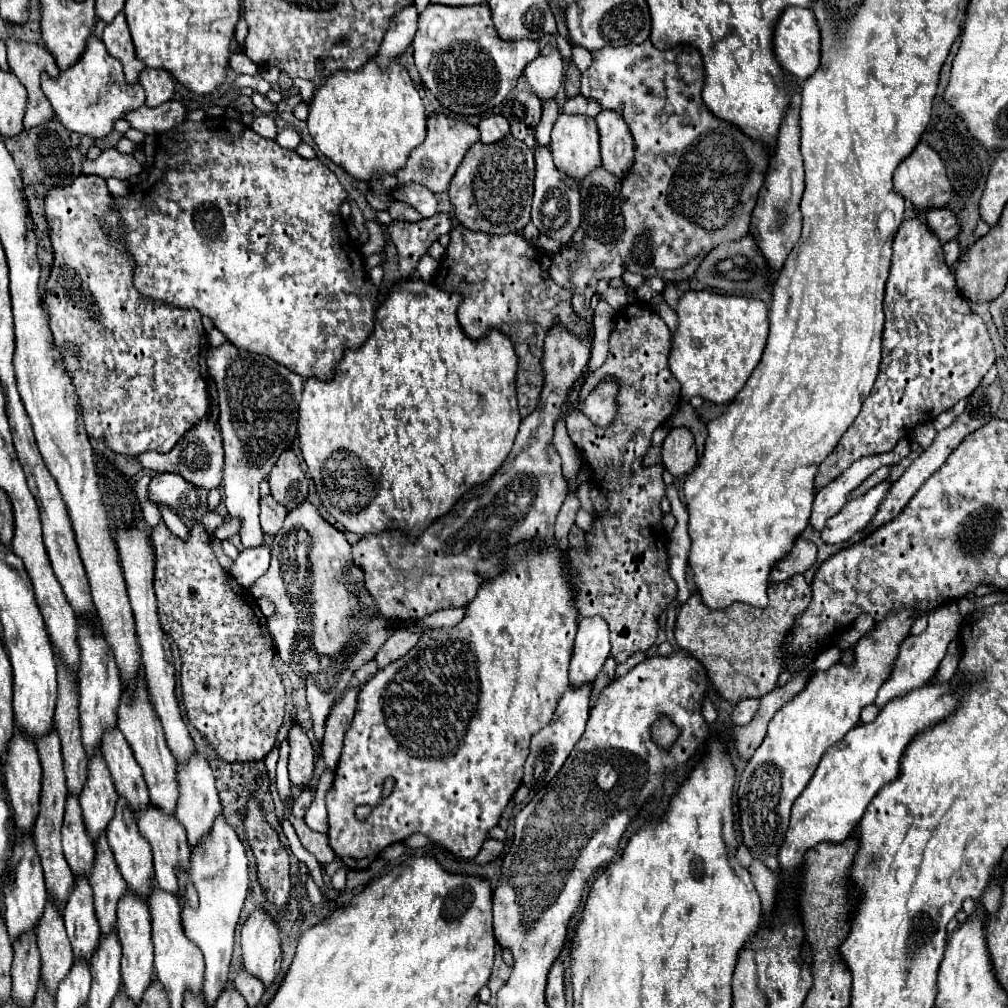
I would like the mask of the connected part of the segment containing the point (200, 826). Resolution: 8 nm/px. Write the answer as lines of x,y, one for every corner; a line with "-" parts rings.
198,751
186,763
176,763
176,771
178,771
178,811
176,811
176,815
188,831
190,845
196,845
198,839
206,831
210,831
216,815
222,809
218,791
216,791
216,783
214,783
214,773
212,773
206,757

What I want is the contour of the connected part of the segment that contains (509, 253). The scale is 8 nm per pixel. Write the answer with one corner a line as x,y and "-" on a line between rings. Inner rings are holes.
458,225
452,231
448,255
440,263
440,275
436,275
432,281
444,291
462,293
460,325
468,337
478,341
490,329
498,329
518,347
516,393
522,417
528,417
536,409
544,387
542,355
548,329
554,325
564,325
578,337
584,337
586,333
592,335
592,327
574,315
570,303
572,295
550,279
548,265
550,257
538,255
538,251
518,233
494,237
488,233
474,233
-
526,345
530,345
530,353
526,353

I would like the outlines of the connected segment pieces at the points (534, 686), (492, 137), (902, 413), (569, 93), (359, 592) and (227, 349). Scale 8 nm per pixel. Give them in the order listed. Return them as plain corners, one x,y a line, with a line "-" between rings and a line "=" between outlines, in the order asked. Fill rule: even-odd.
518,545
508,551
508,569
500,575
496,575
492,581
482,583
478,589
476,597
472,603
466,607
466,617
452,629
434,629
434,631
424,631
420,641
400,659
392,661
390,665
378,669
378,673
360,689
358,695
358,705
356,705
356,715
352,721
352,727
346,733
344,739
344,749
340,755
340,763
336,767
336,777
326,793
326,807
328,807
328,839
330,847
334,853
342,859
342,863
352,869
352,871
364,871
370,867
370,863
392,843
400,843
406,837
414,833
424,833
428,839
434,843
446,847
450,853
454,853
460,859
474,859
476,853
480,851
484,839
488,837
488,831
498,825
498,819
512,799
514,791
522,785
522,771
524,771
524,761
528,757
528,745
530,737
540,731
546,723
550,723
554,707
568,687
568,663
572,657
572,645
576,637
576,627
578,627
578,611
574,605
574,595
570,587
570,577
562,573
564,561
562,561
562,551
552,545
552,547
542,547
538,551
524,551
524,545
-
394,777
396,787
388,799
382,799
382,783
-
358,805
370,805
372,813
364,821
356,821
356,807
=
490,115
490,117
482,119
478,129
482,135
482,139
480,139
482,143
496,143
496,141
504,139
506,135
510,135
510,123
502,115
=
920,217
906,219
894,237
884,315
878,379
856,421
820,465
816,489
826,487
856,459
892,451
898,439
910,437
918,423
970,397
996,361
986,323
958,295
954,273
942,259
942,241
=
570,63
568,71
566,71
566,83
564,83
566,97
576,97
580,93
578,87
580,87
580,71
=
304,501
286,515
270,549
270,569
254,583
250,593
254,599
270,597
276,605
276,615
268,619
268,629
280,659
306,681
306,701
314,723
314,737
322,743
334,701
344,693
354,671
374,659
394,629
390,629
386,619
378,617
364,589
364,573
360,573
362,569
352,561
346,535
326,523
310,501
-
338,657
344,657
344,667
340,667
=
224,341
220,347
210,349
208,353
208,369
212,379
218,387
218,401
220,401
220,433
224,437
224,451
226,451
226,463
224,463
224,503
230,517
238,517
242,521
240,525
240,539
244,547
260,547
264,545
264,533
258,521
260,513
260,481
270,475
270,469
278,461
278,455
286,451
294,437
296,437
296,419
298,419
298,403
304,389
304,379
296,375
294,371
288,371
280,363
264,357
254,355
248,351
242,351
234,347
230,341

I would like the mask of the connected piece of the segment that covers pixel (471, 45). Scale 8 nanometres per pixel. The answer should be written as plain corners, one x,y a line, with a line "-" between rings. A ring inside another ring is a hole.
430,3
418,19
412,49
426,89
442,107
458,115
486,115
492,111
514,89
524,67
538,57
536,41
502,41
496,35
488,5
446,7

